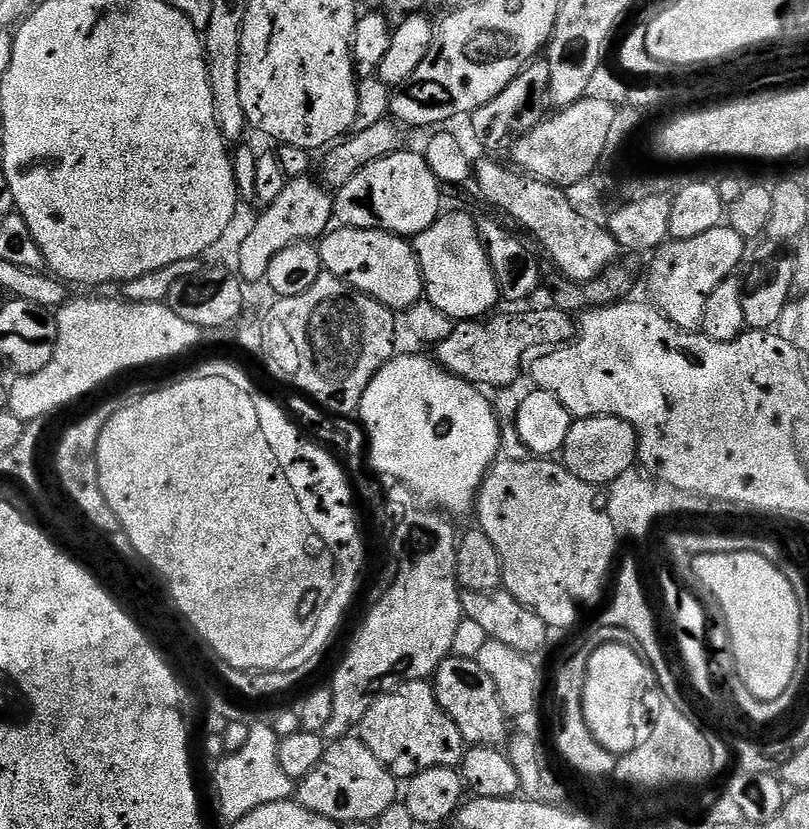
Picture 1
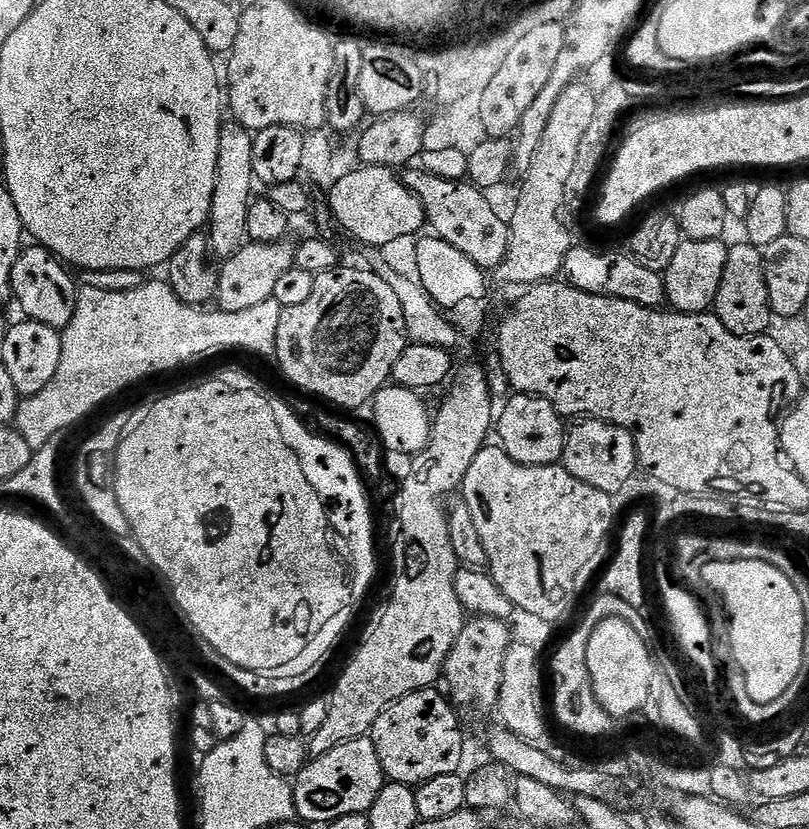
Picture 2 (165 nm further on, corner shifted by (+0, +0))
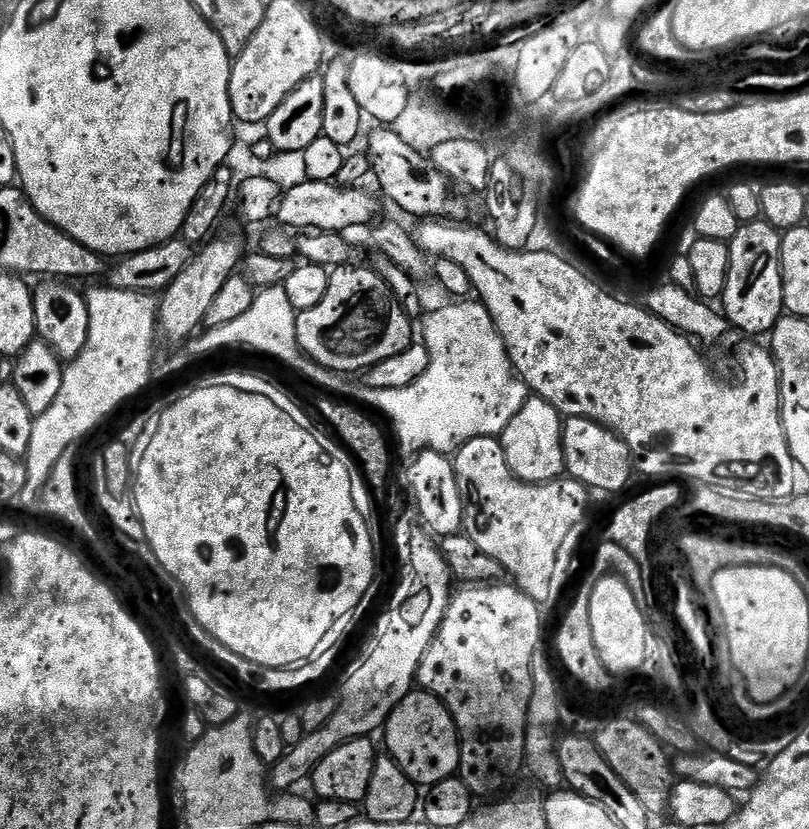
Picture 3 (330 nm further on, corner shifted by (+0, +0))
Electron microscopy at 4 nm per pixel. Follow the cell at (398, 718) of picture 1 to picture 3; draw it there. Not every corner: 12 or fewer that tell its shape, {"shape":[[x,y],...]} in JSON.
{"shape":[[409,692],[382,729],[387,755],[418,786],[460,770],[446,706]]}

